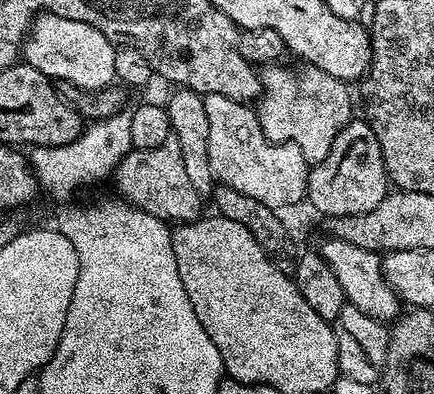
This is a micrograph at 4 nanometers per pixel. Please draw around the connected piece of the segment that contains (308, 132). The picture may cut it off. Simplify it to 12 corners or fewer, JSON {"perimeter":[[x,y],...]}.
{"perimeter":[[314,64],[261,74],[259,123],[308,164],[352,121],[348,83]]}

